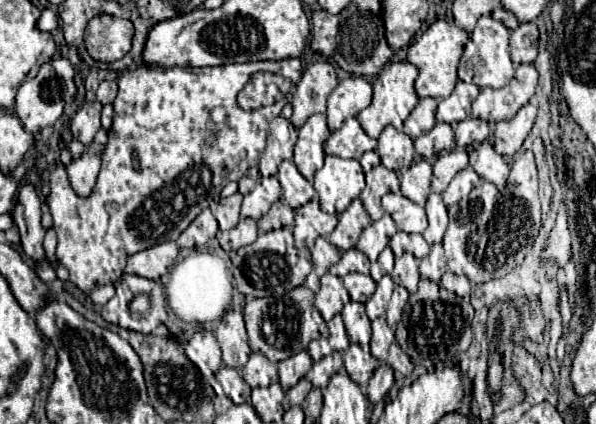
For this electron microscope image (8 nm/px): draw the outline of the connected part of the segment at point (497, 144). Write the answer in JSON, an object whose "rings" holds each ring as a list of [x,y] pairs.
{"rings":[[[527,103],[517,111],[517,115],[513,119],[499,121],[495,125],[495,133],[493,133],[495,151],[499,155],[513,157],[521,149],[525,137],[529,135],[531,127],[533,127],[533,121],[535,121],[535,115],[537,115],[537,105]]]}

